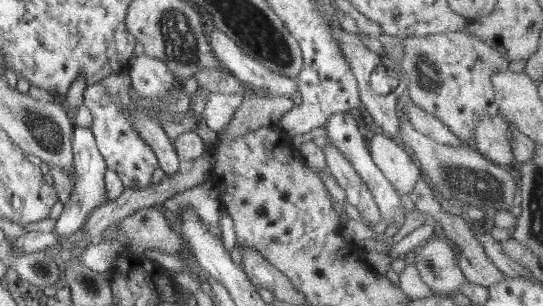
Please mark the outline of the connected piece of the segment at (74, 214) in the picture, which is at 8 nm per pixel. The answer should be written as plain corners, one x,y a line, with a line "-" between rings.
74,127
72,136
72,151
74,154
74,175
72,176
72,193
70,199
64,204
64,209
55,224
55,231
67,238
73,236
75,232
82,228
83,221
89,217
89,214
98,206
108,202
106,197
105,173
108,166
100,153
91,128

